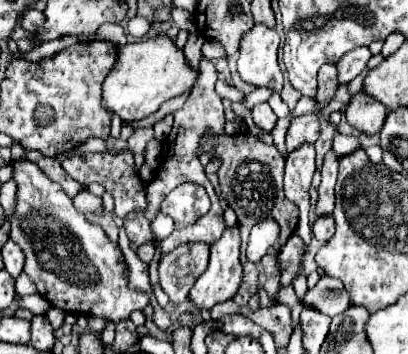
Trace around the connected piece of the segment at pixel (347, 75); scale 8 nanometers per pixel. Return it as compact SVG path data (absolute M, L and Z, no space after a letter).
M354 48L348 54L344 54L336 62L336 68L338 68L338 84L352 82L366 68L366 62L370 60L370 56L372 54L370 54L368 48Z

